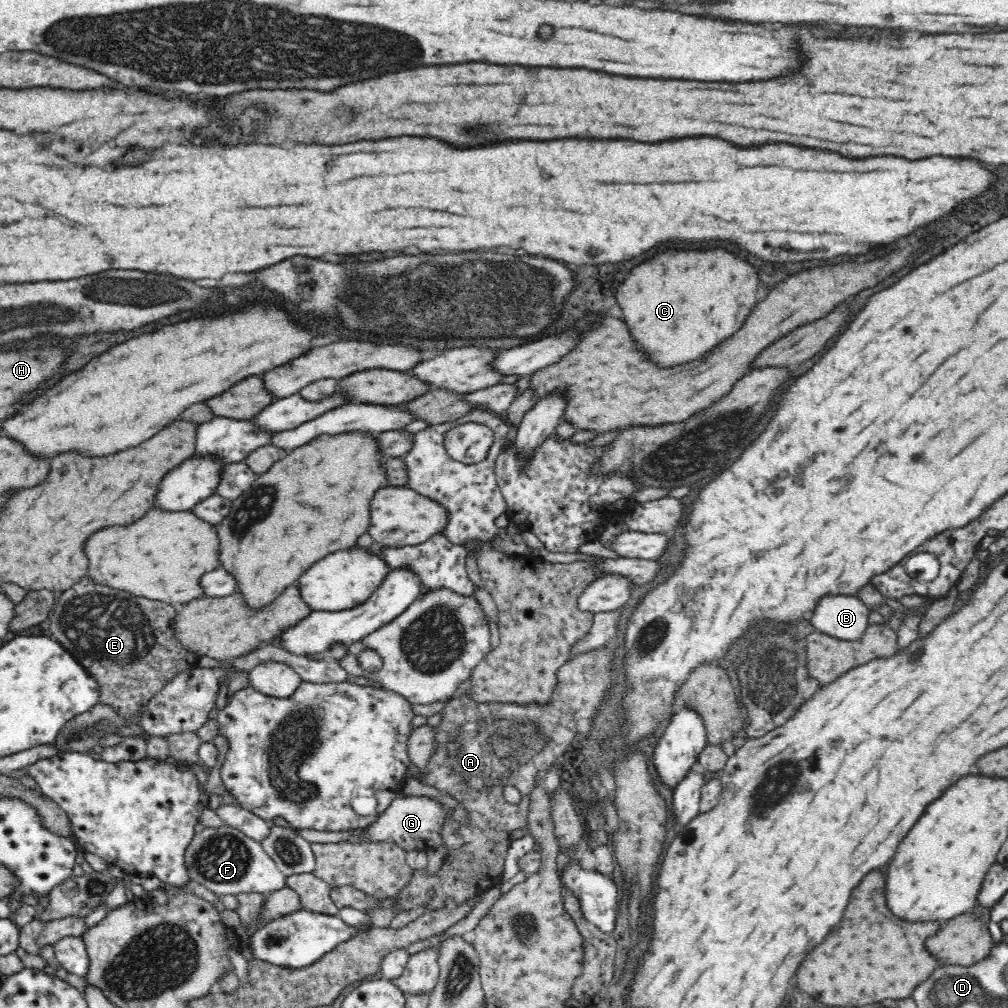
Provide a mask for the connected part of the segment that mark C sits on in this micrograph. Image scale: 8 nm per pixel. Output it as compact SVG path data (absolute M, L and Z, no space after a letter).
M666 250L652 260L636 266L624 284L618 286L616 300L622 310L622 320L630 330L638 348L660 368L674 368L694 362L708 354L714 346L740 330L746 316L756 304L758 274L738 256L718 250Z

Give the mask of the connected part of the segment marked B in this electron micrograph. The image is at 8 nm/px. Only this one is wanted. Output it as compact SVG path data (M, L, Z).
M826 596L812 616L812 625L831 638L856 642L863 638L868 628L871 611L859 597Z

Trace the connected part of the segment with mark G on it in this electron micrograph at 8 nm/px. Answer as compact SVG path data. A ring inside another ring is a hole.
M400 796L395 798L372 824L365 827L359 834L352 834L344 841L348 841L348 843L383 843L390 841L407 853L414 850L425 852L442 845L442 835L440 835L442 823L451 815L452 811L450 809L444 810L442 804L432 798Z

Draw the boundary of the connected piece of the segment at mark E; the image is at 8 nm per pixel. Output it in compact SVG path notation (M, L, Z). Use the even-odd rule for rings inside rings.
M88 577L64 592L47 621L57 641L100 687L98 703L112 708L127 725L137 722L147 702L176 674L197 666L198 657L189 654L172 635L177 607L124 596L124 592L103 588ZM96 600L100 602L98 608Z

